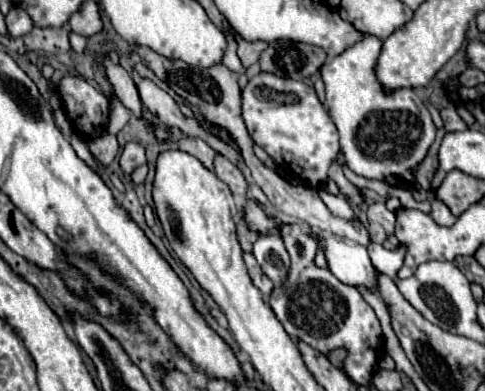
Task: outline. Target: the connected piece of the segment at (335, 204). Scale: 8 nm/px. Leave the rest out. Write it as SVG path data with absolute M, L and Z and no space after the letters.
M321 189L319 195L321 195L323 203L329 207L329 211L331 211L333 215L337 215L337 217L341 217L341 219L347 219L347 221L357 219L355 209L343 199L343 195L333 195L333 193L325 191L325 189Z

